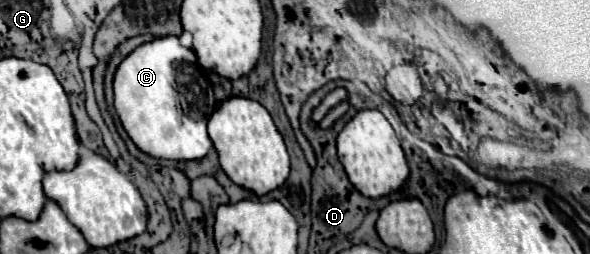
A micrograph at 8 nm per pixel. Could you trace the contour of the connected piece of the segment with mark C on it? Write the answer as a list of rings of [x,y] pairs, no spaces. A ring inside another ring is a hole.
[[[163,36],[151,42],[137,46],[117,68],[113,90],[115,90],[115,108],[121,118],[123,128],[129,138],[149,156],[169,158],[169,160],[199,160],[211,148],[211,138],[207,136],[207,122],[217,108],[217,100],[213,94],[213,84],[207,80],[201,86],[199,80],[199,62],[193,50],[183,48],[177,36]],[[179,66],[187,66],[187,82],[179,84],[177,74],[181,74]],[[187,92],[193,94],[183,94]],[[185,102],[195,102],[197,108],[183,108]],[[197,114],[197,116],[189,116]],[[197,118],[197,122],[193,120]]]

